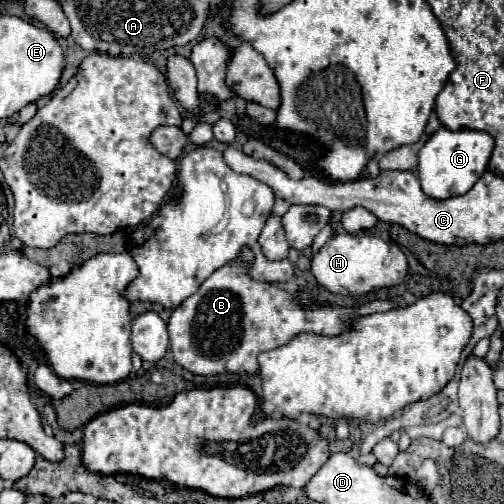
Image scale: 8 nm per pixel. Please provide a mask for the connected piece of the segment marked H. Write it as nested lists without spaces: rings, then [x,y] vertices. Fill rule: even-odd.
[[[366,232],[360,234],[338,234],[332,236],[314,256],[310,272],[326,290],[342,296],[364,296],[380,286],[388,288],[392,284],[400,284],[408,274],[408,262],[404,252],[396,244],[388,244],[378,236],[370,236]]]

